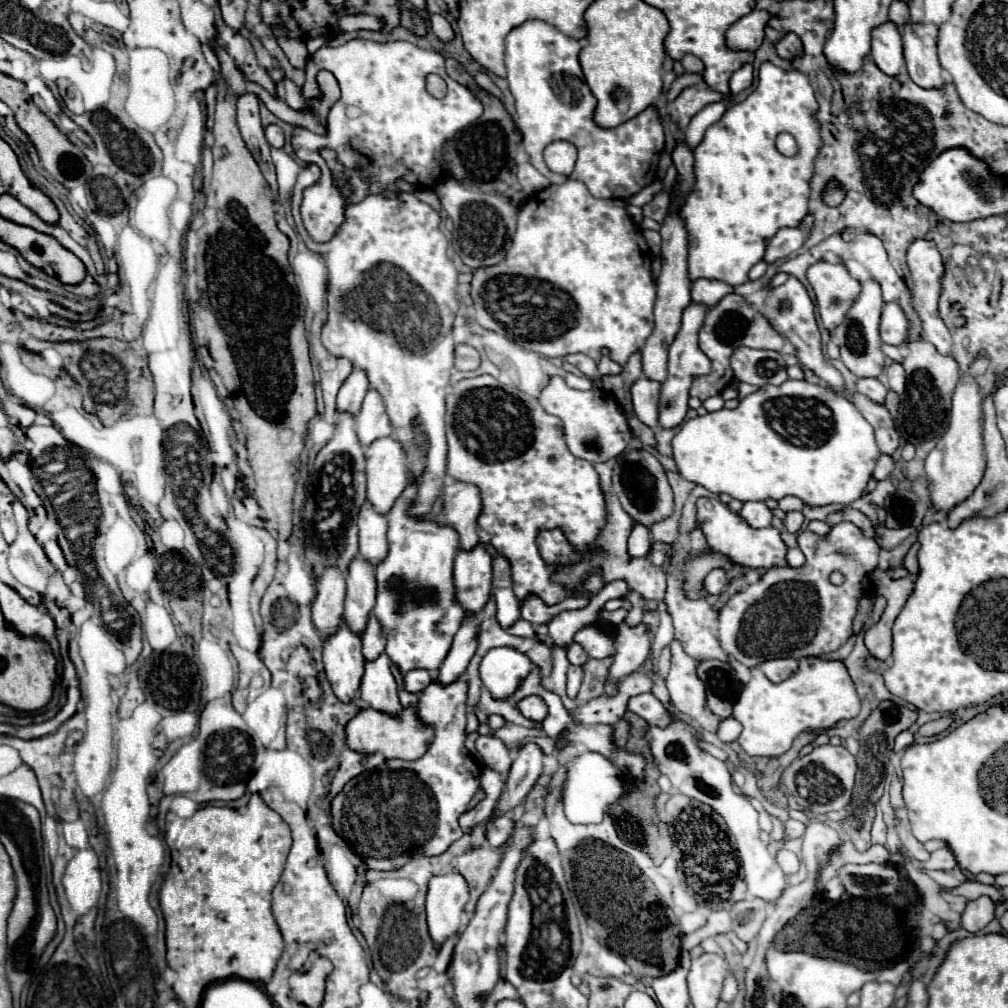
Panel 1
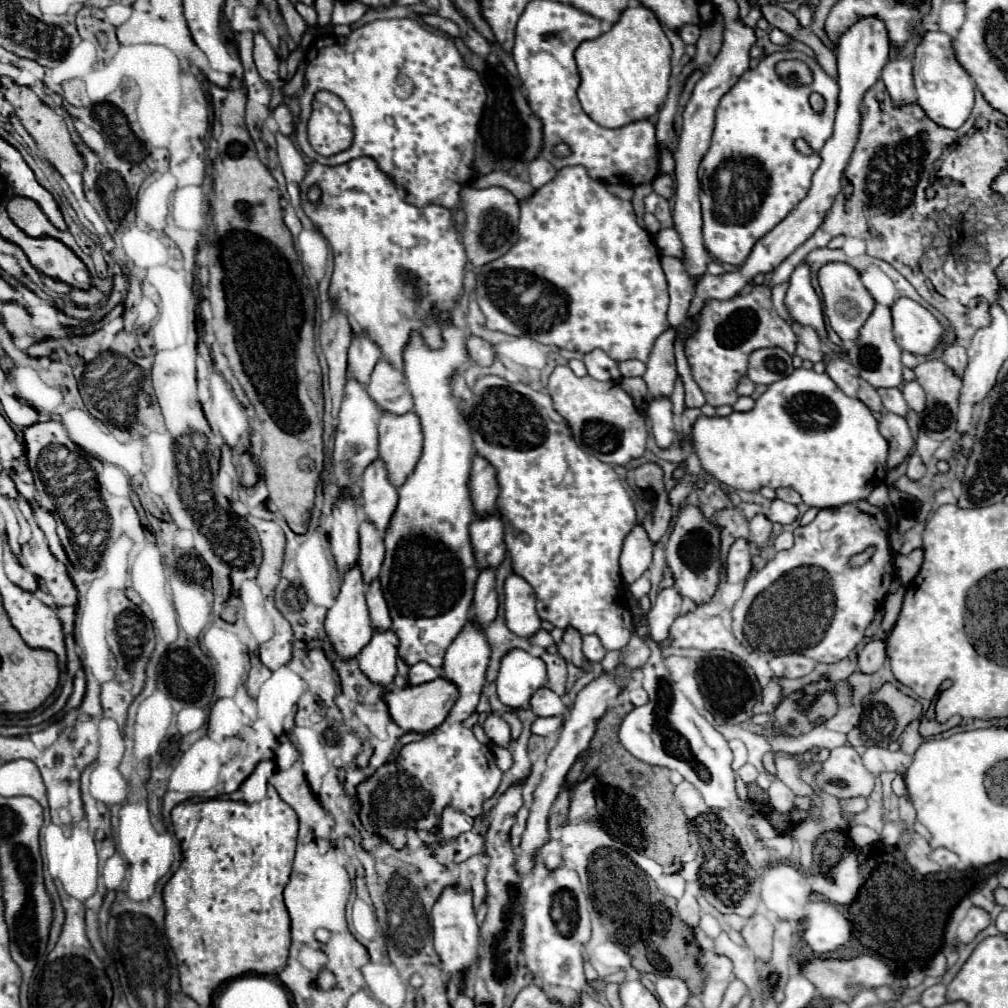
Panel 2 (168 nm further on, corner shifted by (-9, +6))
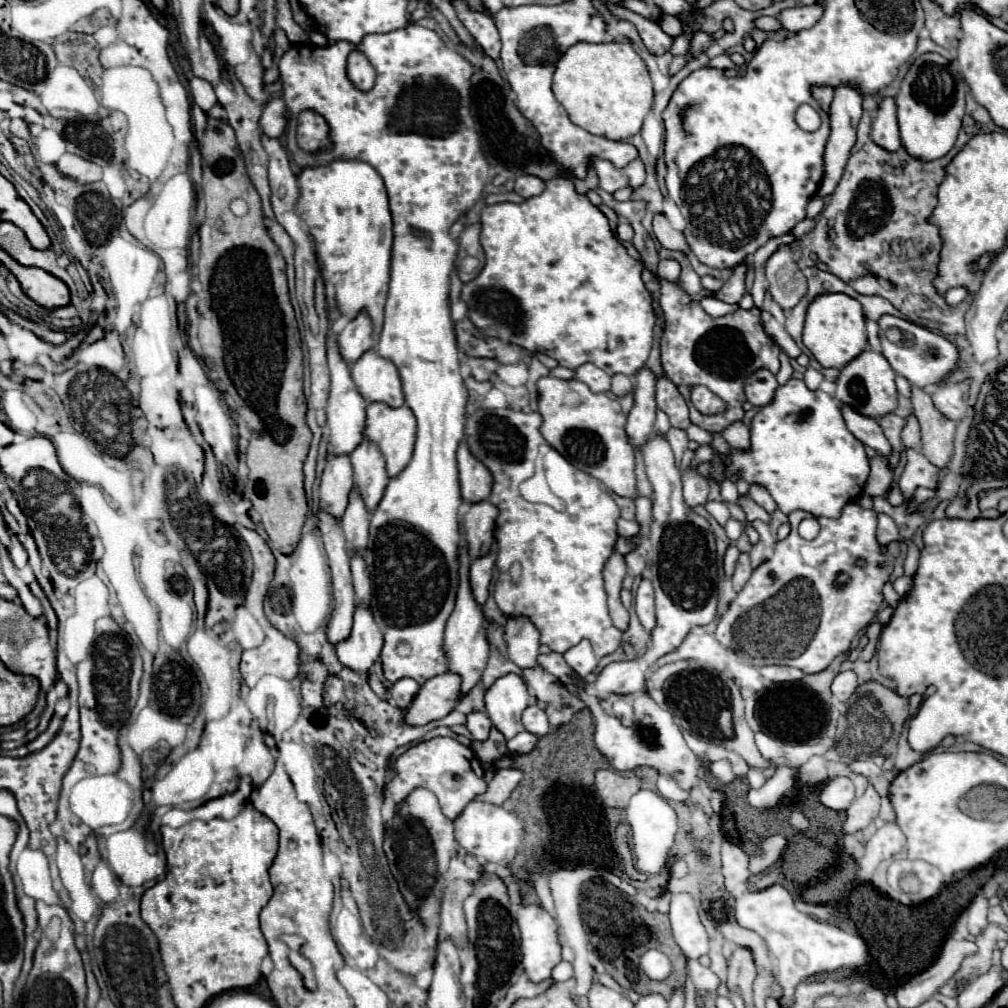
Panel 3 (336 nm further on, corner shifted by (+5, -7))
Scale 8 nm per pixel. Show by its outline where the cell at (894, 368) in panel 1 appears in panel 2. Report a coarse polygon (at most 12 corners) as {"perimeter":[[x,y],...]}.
{"perimeter":[[915,380],[901,390],[909,408],[923,414],[925,392]]}

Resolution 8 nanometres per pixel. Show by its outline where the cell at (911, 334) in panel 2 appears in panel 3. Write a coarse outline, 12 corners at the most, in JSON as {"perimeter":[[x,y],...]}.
{"perimeter":[[879,319],[883,355],[917,387],[955,367],[957,347],[907,319]]}

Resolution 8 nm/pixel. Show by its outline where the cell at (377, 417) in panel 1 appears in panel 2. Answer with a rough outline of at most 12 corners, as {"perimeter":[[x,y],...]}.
{"perimeter":[[375,364],[367,392],[381,410],[405,414],[413,396],[403,370]]}

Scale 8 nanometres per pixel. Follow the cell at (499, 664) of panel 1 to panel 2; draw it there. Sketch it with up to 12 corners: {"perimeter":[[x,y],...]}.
{"perimeter":[[511,650],[499,668],[505,706],[529,706],[547,672],[541,658]]}

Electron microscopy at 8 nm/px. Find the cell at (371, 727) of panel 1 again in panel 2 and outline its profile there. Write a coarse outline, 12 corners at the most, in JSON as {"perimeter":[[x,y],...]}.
{"perimeter":[[439,676],[385,694],[405,732],[435,730],[459,696]]}

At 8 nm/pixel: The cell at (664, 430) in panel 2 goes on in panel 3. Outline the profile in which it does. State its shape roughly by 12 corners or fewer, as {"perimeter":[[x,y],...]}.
{"perimeter":[[665,437],[641,447],[653,485],[657,627],[641,659],[607,665],[599,701],[645,687],[655,661],[715,619],[709,523],[683,501]]}

